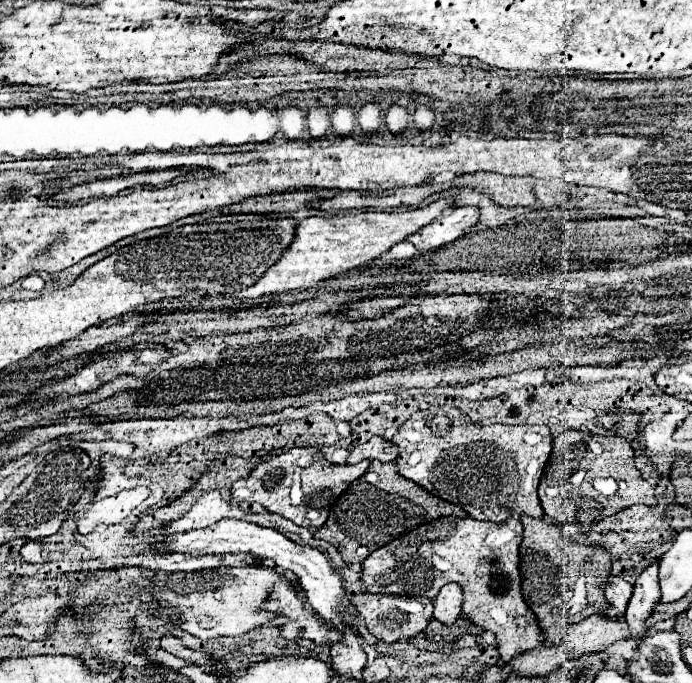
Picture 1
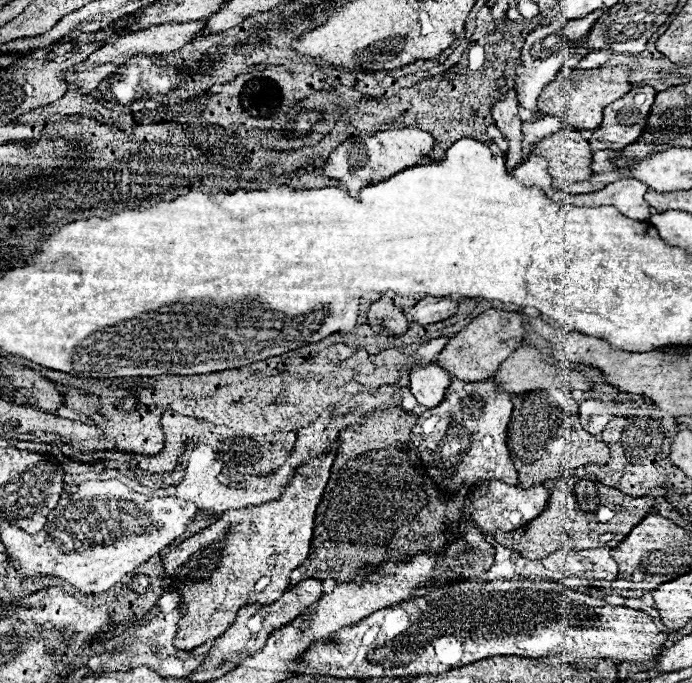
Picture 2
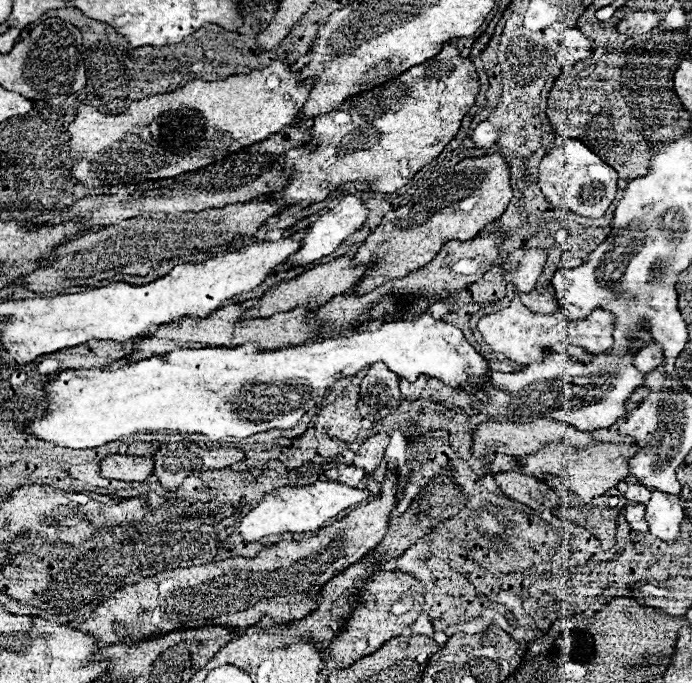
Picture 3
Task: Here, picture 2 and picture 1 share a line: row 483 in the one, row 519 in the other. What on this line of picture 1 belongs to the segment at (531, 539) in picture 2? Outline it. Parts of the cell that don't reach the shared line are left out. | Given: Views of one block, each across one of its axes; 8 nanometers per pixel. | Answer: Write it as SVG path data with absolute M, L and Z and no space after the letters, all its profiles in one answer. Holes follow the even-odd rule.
M566 430L552 442L552 454L546 462L540 486L540 504L544 514L558 524L596 522L634 504L656 504L654 488L634 466L634 450L624 436L596 436L580 430ZM602 478L618 480L616 494L602 494L594 484Z

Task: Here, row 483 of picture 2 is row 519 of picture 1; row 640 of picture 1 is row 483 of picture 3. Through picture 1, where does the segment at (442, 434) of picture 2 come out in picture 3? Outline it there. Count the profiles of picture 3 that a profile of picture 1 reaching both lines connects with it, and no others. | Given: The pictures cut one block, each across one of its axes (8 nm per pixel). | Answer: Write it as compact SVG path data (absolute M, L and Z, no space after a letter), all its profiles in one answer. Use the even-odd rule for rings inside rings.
M500 472L494 476L496 478L496 484L502 488L502 492L520 502L520 504L526 504L528 508L532 510L552 510L552 508L558 508L560 506L560 498L558 494L548 488L542 480L536 480L532 476L526 476L526 474L520 474L520 472Z

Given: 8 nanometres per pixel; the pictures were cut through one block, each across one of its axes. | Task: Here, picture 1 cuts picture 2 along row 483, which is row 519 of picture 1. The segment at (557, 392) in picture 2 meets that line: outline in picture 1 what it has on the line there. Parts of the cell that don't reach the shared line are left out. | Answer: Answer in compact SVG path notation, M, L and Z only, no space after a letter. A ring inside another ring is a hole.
M522 514L524 538L520 542L520 574L522 574L522 594L530 610L536 614L538 626L542 628L546 642L560 644L566 636L570 622L578 618L606 614L606 598L602 584L610 572L612 560L602 544L584 544L572 538L562 538L562 528L556 522L534 520Z

